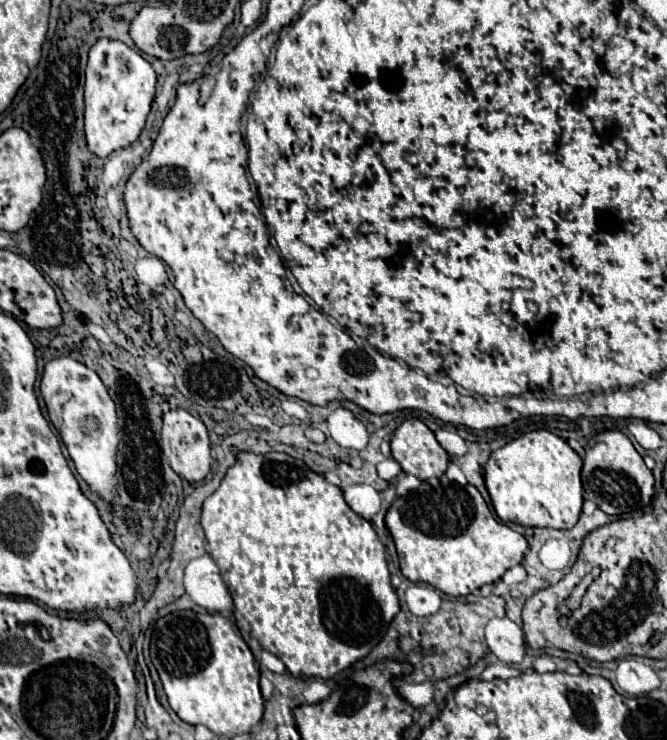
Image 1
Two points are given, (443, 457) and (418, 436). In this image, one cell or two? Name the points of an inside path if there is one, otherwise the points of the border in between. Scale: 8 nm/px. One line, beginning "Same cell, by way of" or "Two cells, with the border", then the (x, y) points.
Same cell, by way of (428, 440)

